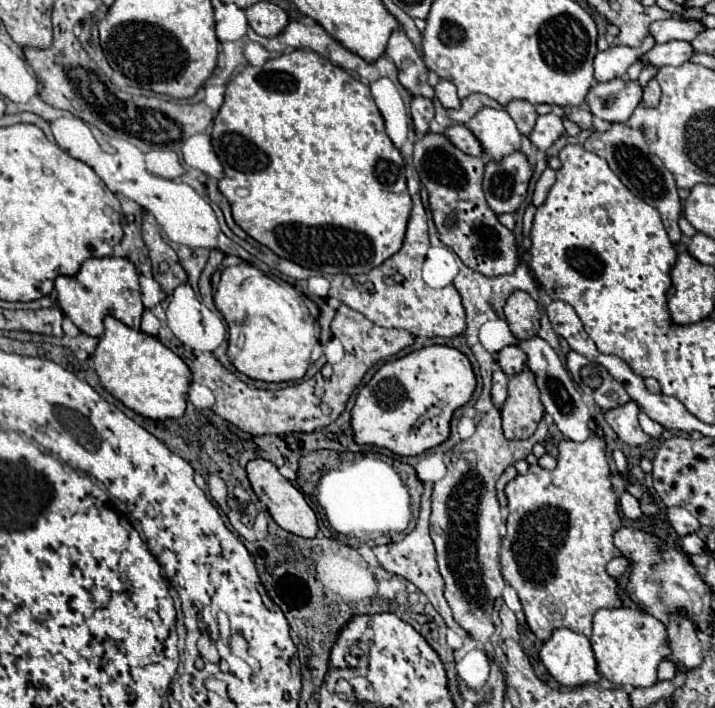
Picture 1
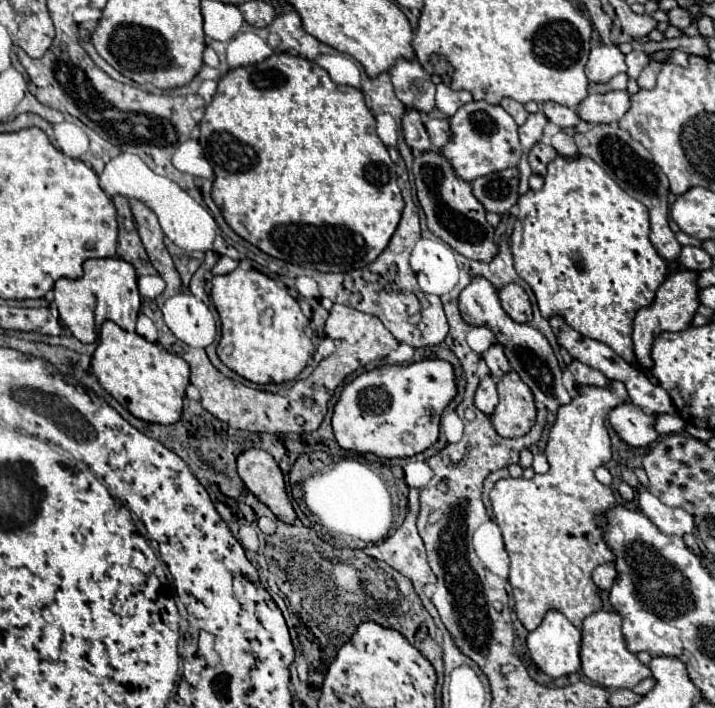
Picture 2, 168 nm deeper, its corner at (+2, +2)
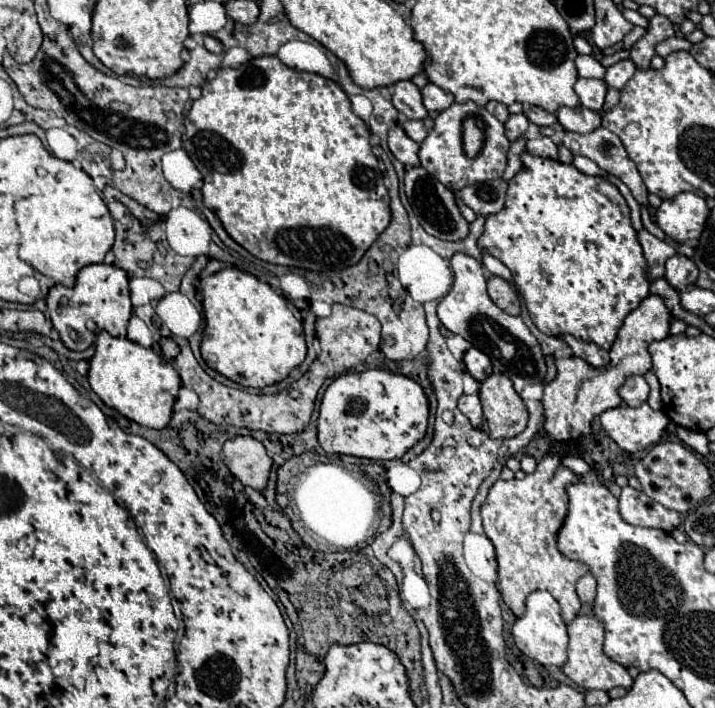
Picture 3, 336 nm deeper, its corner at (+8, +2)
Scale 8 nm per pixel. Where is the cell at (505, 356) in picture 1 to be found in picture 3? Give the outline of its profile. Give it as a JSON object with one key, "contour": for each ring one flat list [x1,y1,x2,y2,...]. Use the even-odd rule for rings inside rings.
{"contour":[[469,348,463,356,463,362,465,362,465,370,477,380,477,382,483,382,493,370,491,370,491,364,489,364,489,358,477,350,477,348]]}

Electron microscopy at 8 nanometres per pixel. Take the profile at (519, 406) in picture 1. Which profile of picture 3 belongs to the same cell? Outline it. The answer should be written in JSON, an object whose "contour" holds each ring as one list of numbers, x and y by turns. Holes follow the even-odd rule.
{"contour":[[491,374,479,390,483,406,481,430,489,438,513,438,527,426,527,408,503,374]]}

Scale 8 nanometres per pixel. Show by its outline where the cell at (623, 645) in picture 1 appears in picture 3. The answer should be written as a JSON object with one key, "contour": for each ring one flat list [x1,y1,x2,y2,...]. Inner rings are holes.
{"contour":[[579,614,573,622,567,624,567,632,569,632,567,662,561,666,561,670,567,678,571,678,577,686,581,686,585,690,605,690,607,692,615,686,621,686,625,690,629,690,633,686,629,672,625,668,621,668,621,664,609,660,605,656,605,652,601,652,601,640,605,636,605,630,601,628,601,624,597,624,597,620,593,616]]}

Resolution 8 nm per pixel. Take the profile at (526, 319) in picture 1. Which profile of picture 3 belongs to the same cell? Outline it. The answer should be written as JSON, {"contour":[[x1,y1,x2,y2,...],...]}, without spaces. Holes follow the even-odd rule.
{"contour":[[491,276,487,280,487,292,489,292,489,298,507,314,519,314,521,310,521,302,519,302,519,294,517,290,505,282,503,278,497,278,497,276]]}

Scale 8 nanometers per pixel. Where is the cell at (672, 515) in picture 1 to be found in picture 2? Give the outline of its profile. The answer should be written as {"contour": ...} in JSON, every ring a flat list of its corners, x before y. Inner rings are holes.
{"contour":[[641,492,639,498,639,508,641,512,663,532,663,534,675,534,683,536,695,530,695,520,689,512,681,508,671,508,665,506,659,498,655,498,651,492]]}

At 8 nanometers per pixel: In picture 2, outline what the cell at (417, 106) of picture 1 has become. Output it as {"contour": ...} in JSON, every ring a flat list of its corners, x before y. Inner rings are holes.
{"contour":[[415,108,407,110,407,114,403,116,403,136,413,152,431,150,431,138,425,130,423,120,421,120,421,112]]}

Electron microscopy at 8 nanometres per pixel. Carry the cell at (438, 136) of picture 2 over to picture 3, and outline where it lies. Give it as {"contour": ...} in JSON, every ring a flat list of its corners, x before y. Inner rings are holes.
{"contour":[[425,118,425,120,403,120,401,128,405,130,405,134,411,140,421,144,421,140,425,140,425,136,429,134,429,128,433,128,433,120,431,118]]}

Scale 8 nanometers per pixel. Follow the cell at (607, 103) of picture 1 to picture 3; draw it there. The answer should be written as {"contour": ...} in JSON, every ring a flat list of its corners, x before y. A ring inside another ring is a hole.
{"contour":[[577,106,577,108,559,108,557,110,557,122,563,126,563,130,567,132,579,132,579,134,587,134,595,128,601,126,601,114,585,108,585,106]]}

